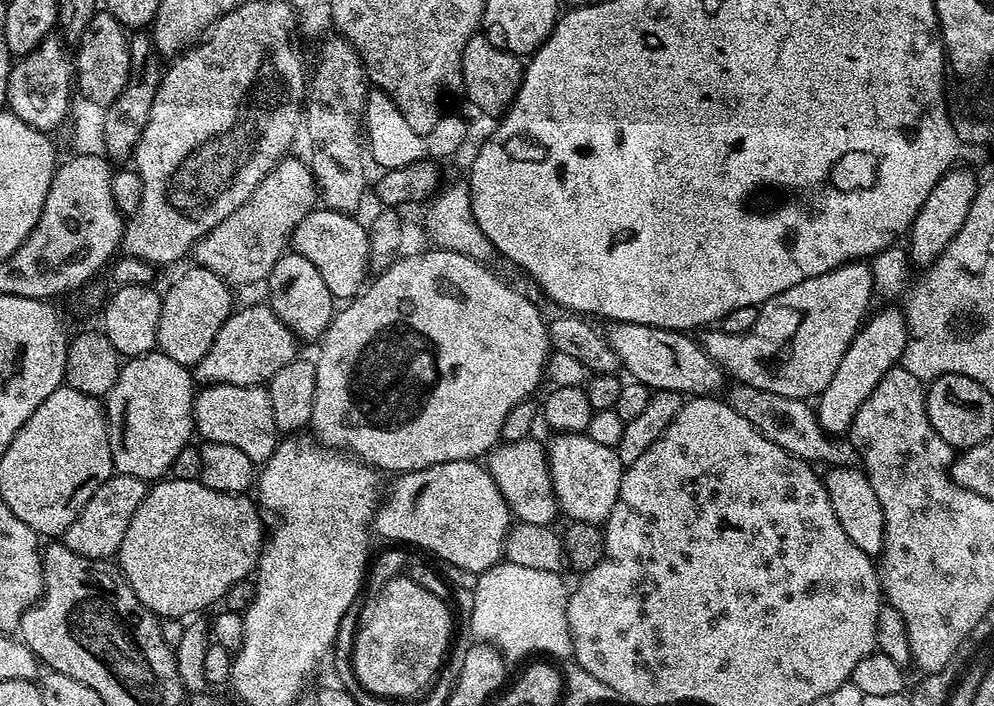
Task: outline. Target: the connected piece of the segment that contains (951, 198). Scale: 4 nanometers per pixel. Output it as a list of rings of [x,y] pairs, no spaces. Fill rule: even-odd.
[[[953,167],[952,171],[945,174],[934,186],[934,190],[930,190],[926,202],[922,202],[910,229],[912,245],[906,248],[911,263],[913,260],[916,264],[924,264],[923,266],[935,264],[946,246],[950,246],[958,230],[962,230],[962,222],[966,222],[966,214],[970,214],[970,206],[974,206],[978,179],[976,180],[974,173],[960,167]]]

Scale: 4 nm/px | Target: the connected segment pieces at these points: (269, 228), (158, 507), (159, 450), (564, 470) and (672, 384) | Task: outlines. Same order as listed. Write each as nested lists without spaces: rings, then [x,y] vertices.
[[[285,158],[276,169],[254,190],[254,194],[230,218],[222,218],[214,230],[206,233],[196,243],[195,263],[201,268],[218,274],[229,286],[259,284],[267,281],[274,270],[278,258],[285,255],[289,247],[292,231],[317,207],[318,193],[316,180],[312,177],[311,167],[300,160]]]
[[[161,479],[149,487],[146,498],[140,503],[138,510],[134,510],[134,518],[130,518],[130,526],[126,526],[126,535],[122,538],[122,546],[118,553],[120,573],[126,578],[130,590],[138,594],[138,602],[142,602],[142,606],[146,606],[146,610],[150,610],[158,618],[188,618],[193,614],[203,613],[200,612],[203,608],[208,608],[211,604],[219,605],[223,601],[226,590],[230,590],[234,582],[242,582],[253,575],[256,562],[260,558],[260,549],[264,547],[266,539],[263,518],[265,519],[257,501],[251,495],[210,490],[210,486],[201,484],[199,480]]]
[[[159,350],[133,356],[121,363],[118,382],[106,397],[108,430],[112,438],[112,467],[117,473],[130,474],[145,482],[159,481],[171,473],[174,458],[178,458],[178,450],[189,447],[191,440],[188,439],[194,436],[192,384],[193,373],[174,362],[174,358],[166,358],[166,354]]]
[[[558,432],[551,438],[552,441],[547,441],[546,451],[552,489],[556,495],[559,511],[563,515],[565,512],[569,521],[581,520],[582,522],[603,525],[604,521],[608,519],[610,510],[614,510],[614,502],[618,498],[618,490],[622,486],[626,465],[618,458],[615,448],[602,446],[583,432]]]
[[[612,322],[607,325],[606,337],[611,350],[614,350],[614,353],[617,354],[617,358],[620,359],[620,368],[623,369],[624,372],[625,370],[628,371],[629,373],[627,375],[631,377],[631,379],[638,381],[640,384],[645,384],[647,388],[651,388],[657,392],[670,390],[671,392],[678,392],[685,397],[691,398],[694,396],[711,396],[719,393],[718,390],[720,387],[722,387],[721,389],[725,387],[724,380],[726,381],[726,373],[724,369],[716,365],[714,358],[710,358],[710,354],[706,354],[703,343],[701,343],[699,339],[691,340],[693,337],[687,332],[675,332],[669,328],[659,328],[658,326],[642,326],[638,322]]]

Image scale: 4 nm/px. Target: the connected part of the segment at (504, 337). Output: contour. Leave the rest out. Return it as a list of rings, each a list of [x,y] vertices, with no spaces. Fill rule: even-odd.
[[[433,247],[432,252],[416,252],[413,256],[401,255],[391,266],[379,273],[361,291],[360,295],[347,301],[344,308],[335,313],[328,329],[318,341],[320,353],[314,356],[316,365],[316,389],[314,390],[314,410],[311,431],[319,443],[333,449],[343,450],[357,460],[379,470],[381,473],[399,474],[413,472],[442,462],[475,460],[487,457],[501,439],[500,431],[506,421],[506,414],[514,410],[523,400],[529,399],[532,391],[545,379],[545,364],[550,355],[549,325],[540,317],[536,304],[527,300],[516,288],[503,284],[487,263],[480,263],[466,254],[450,249]]]

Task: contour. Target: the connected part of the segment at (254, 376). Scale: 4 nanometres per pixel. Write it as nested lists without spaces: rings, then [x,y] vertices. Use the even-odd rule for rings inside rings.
[[[267,303],[245,304],[222,322],[218,338],[210,342],[210,350],[198,362],[194,376],[201,385],[264,386],[292,360],[297,359],[298,337],[281,322]]]

